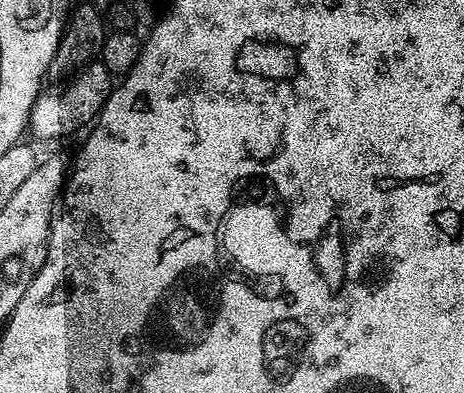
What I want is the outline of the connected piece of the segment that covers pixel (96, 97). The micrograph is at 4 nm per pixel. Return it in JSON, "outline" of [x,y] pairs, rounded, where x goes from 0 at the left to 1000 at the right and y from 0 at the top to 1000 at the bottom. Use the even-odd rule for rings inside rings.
{"outline":[[[200,153],[181,173],[168,176],[138,216],[142,219],[134,229],[99,226],[80,242],[80,260],[71,267],[69,290],[63,293],[67,341],[71,331],[75,349],[140,351],[164,331],[181,333],[218,288],[226,257],[244,232],[248,198],[216,155]]]}

